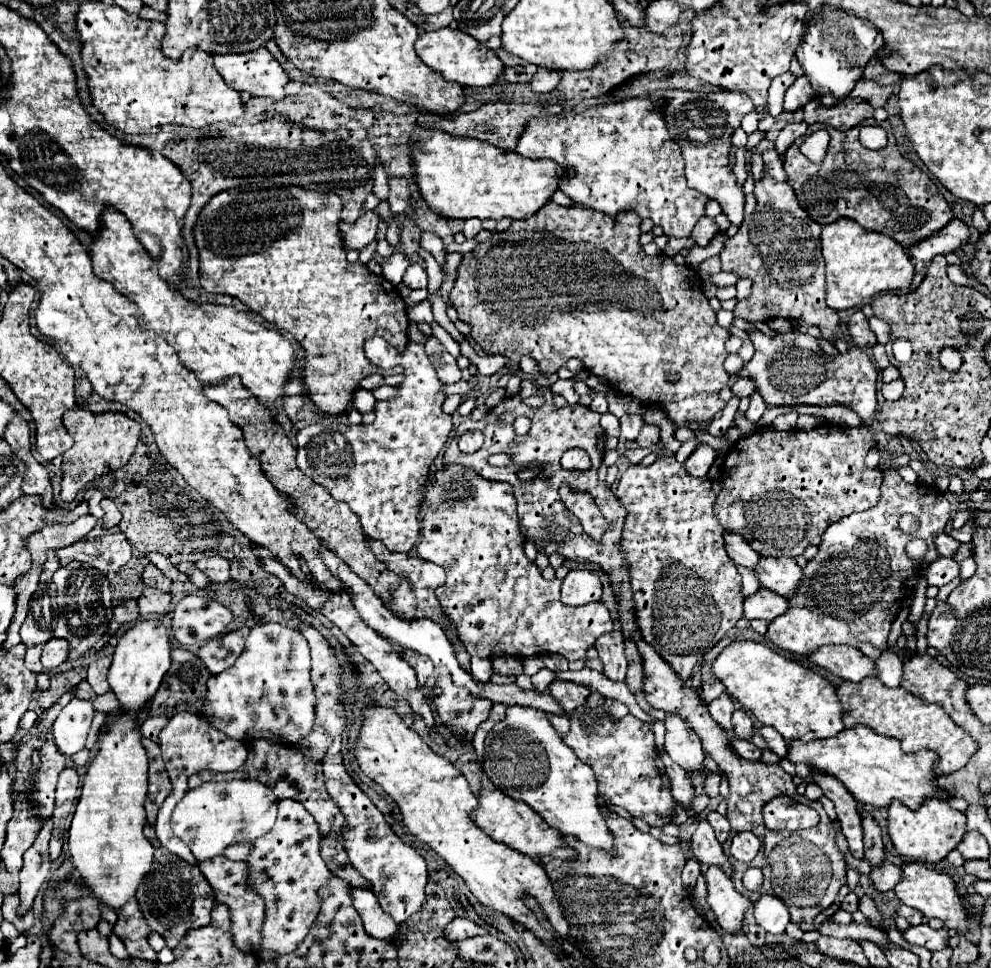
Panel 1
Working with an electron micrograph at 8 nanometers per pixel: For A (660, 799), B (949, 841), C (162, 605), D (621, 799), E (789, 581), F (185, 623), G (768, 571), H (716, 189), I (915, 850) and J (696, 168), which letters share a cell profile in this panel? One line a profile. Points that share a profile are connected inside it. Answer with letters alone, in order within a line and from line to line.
A D
B I
C
E G
F
H J

